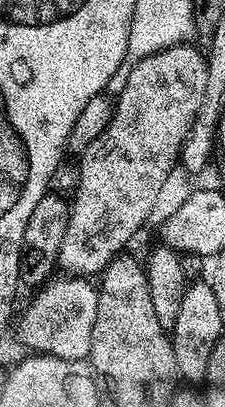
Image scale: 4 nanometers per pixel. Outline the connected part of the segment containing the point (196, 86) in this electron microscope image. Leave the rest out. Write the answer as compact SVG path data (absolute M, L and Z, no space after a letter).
M188 42L165 48L165 50L158 51L156 54L149 55L148 58L141 59L140 62L131 65L127 85L124 86L124 90L121 91L113 103L114 112L108 128L106 128L103 134L100 134L99 138L96 138L95 142L92 142L92 145L89 146L86 153L83 153L80 158L82 160L82 166L78 176L78 197L75 198L74 204L72 200L72 205L69 209L70 217L68 218L68 226L64 230L64 242L60 242L60 266L65 273L77 274L83 278L97 277L108 266L108 262L112 262L115 256L119 255L125 249L122 247L142 227L147 226L160 186L163 185L170 173L177 169L179 160L181 159L184 138L187 137L188 130L191 129L192 122L195 121L195 116L199 112L200 104L204 98L204 90L206 89L207 62L205 53L202 50L199 51L192 47L192 44Z

